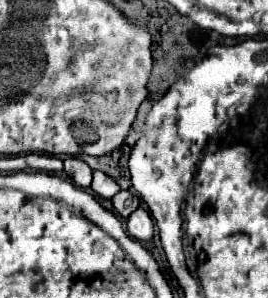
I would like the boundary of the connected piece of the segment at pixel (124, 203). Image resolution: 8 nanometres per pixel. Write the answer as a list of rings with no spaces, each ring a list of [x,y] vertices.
[[[119,191],[111,201],[113,201],[113,207],[117,209],[117,213],[123,219],[127,219],[139,207],[139,203],[141,203],[139,197],[135,193],[131,193],[131,191]]]

